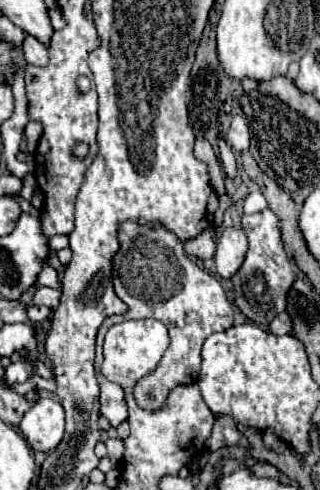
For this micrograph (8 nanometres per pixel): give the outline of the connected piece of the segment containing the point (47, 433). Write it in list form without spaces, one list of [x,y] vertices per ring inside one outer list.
[[[39,399],[21,419],[19,425],[25,441],[33,451],[53,451],[65,433],[65,411],[57,399]]]

